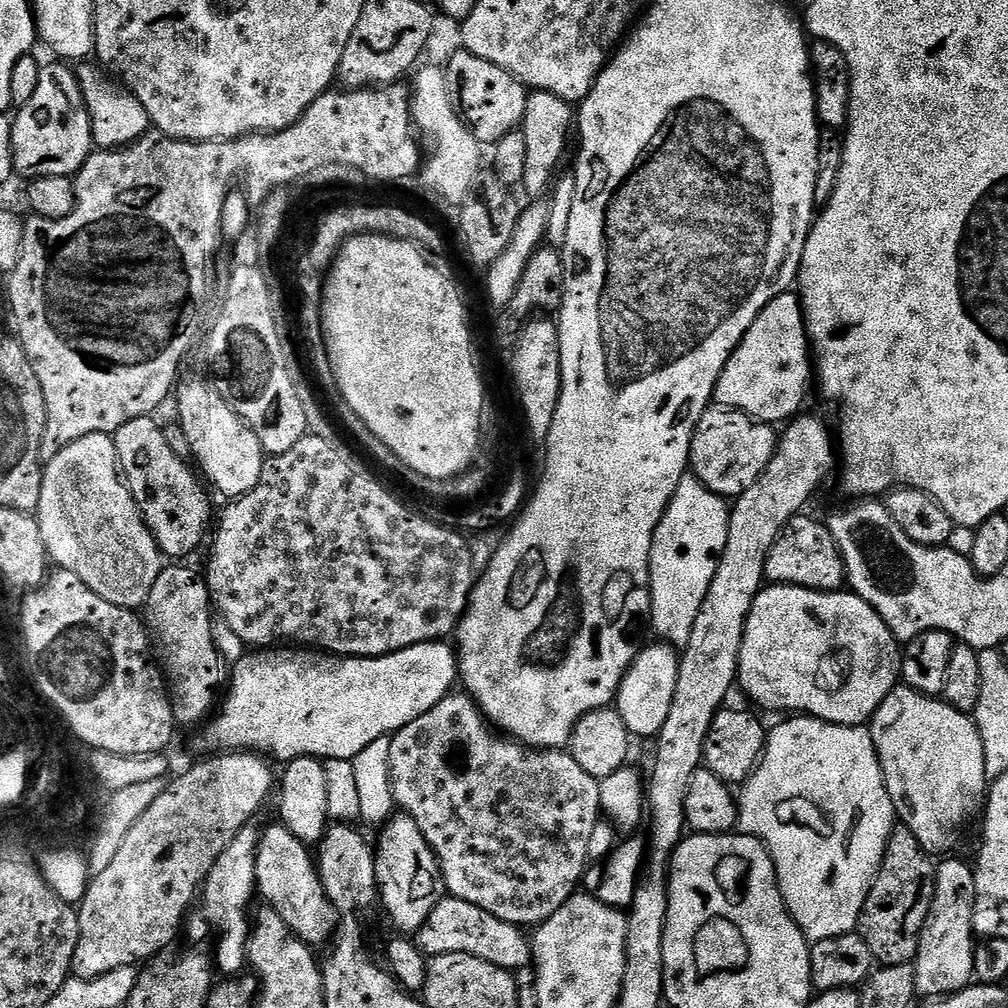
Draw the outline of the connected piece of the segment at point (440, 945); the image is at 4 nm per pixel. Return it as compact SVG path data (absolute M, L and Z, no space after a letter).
M444 898L433 908L420 931L415 933L414 940L428 958L442 954L474 954L474 958L482 958L494 966L517 970L533 963L529 937L520 932L523 931L517 925L502 922L470 902Z

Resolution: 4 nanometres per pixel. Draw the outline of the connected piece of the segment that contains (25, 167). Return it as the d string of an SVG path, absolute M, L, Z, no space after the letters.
M52 62L49 66L41 67L40 69L40 84L36 88L36 92L32 97L28 99L27 104L23 105L19 109L20 113L15 113L12 121L12 137L14 138L14 162L16 163L16 171L21 177L35 178L38 176L71 176L75 177L76 173L83 168L85 162L88 161L88 157L92 155L94 151L94 141L92 139L92 119L88 113L88 108L84 104L84 94L80 90L79 83L76 78L75 71L67 63L64 62Z

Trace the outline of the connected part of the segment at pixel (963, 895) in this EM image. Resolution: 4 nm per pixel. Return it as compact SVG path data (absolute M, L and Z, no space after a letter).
M944 858L936 864L936 882L932 885L932 910L916 947L916 995L920 998L952 996L973 983L977 945L972 944L972 918L976 901L976 873L971 863Z

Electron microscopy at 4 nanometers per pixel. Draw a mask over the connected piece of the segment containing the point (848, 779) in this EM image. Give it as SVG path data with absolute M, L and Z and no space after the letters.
M796 714L791 718L781 720L784 721L773 732L771 729L767 733L764 754L760 758L760 763L756 765L752 775L744 781L739 789L738 828L743 835L761 840L772 855L772 861L776 867L776 884L780 888L784 905L788 908L788 913L794 918L794 922L804 932L806 939L809 942L815 942L835 936L846 936L857 931L860 911L864 909L868 891L872 888L872 881L876 879L876 873L880 871L880 863L884 861L884 851L888 845L888 839L891 838L892 830L898 824L896 807L886 790L884 771L872 741L871 731L867 727L831 724L828 721L805 714Z

